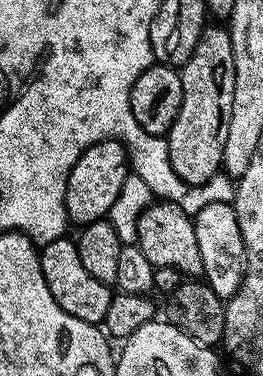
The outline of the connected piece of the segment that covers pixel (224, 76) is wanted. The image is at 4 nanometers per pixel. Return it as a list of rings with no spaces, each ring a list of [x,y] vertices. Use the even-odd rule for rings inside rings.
[[[224,25],[205,26],[194,53],[179,72],[182,109],[178,109],[178,117],[174,117],[174,125],[167,133],[166,146],[170,149],[170,165],[174,165],[173,172],[178,173],[181,184],[200,187],[216,174],[219,176],[224,165],[222,149],[226,149],[226,132],[230,129],[236,76],[231,30]]]

